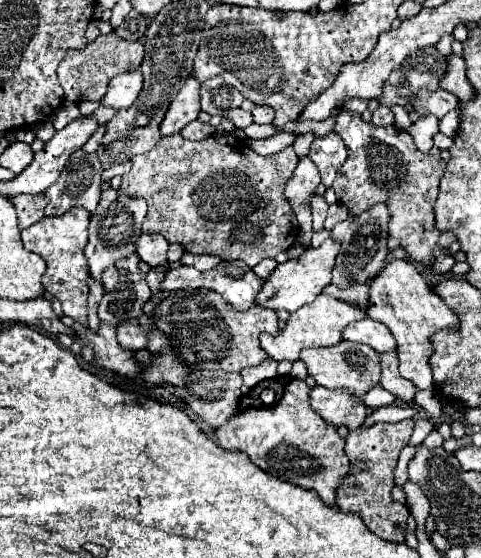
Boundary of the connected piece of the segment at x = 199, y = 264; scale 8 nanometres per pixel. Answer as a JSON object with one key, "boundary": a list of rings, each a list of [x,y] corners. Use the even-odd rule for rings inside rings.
{"boundary":[[[184,253],[180,257],[180,263],[182,265],[190,265],[190,267],[194,267],[198,271],[210,271],[210,269],[218,267],[222,263],[222,259],[212,257],[212,255],[190,255],[190,253]]]}

